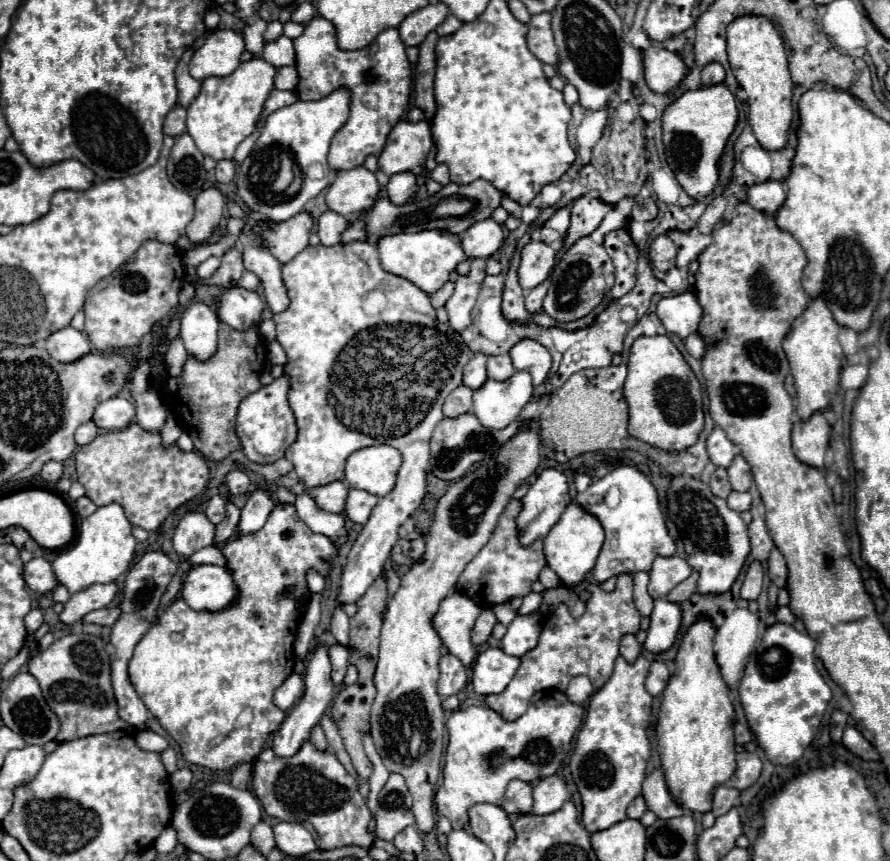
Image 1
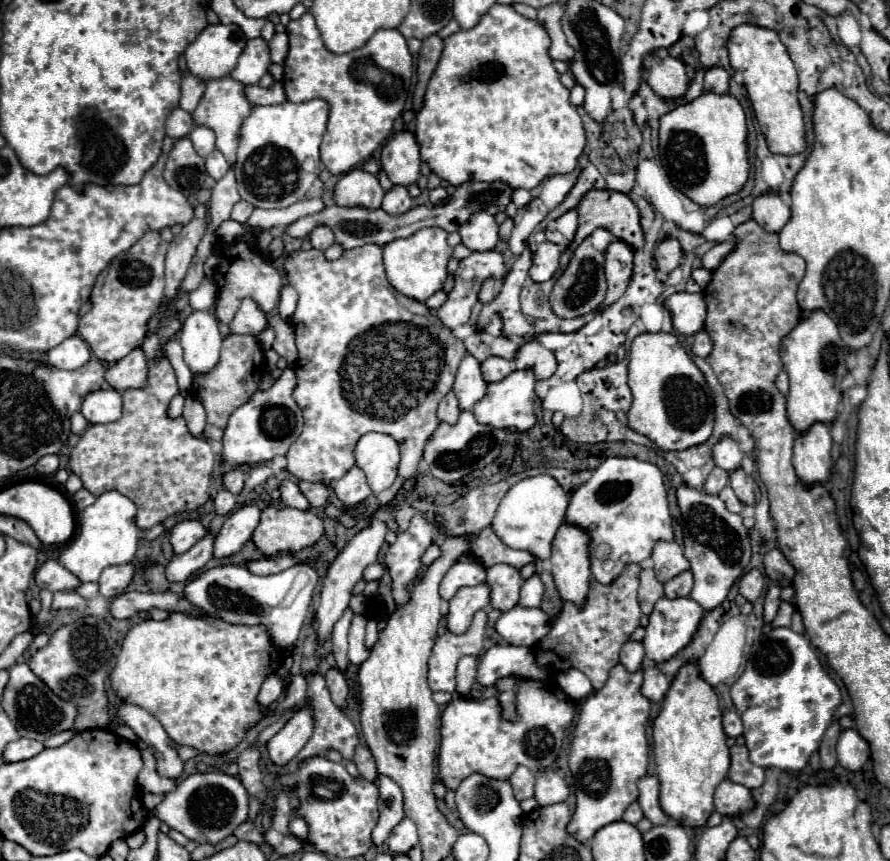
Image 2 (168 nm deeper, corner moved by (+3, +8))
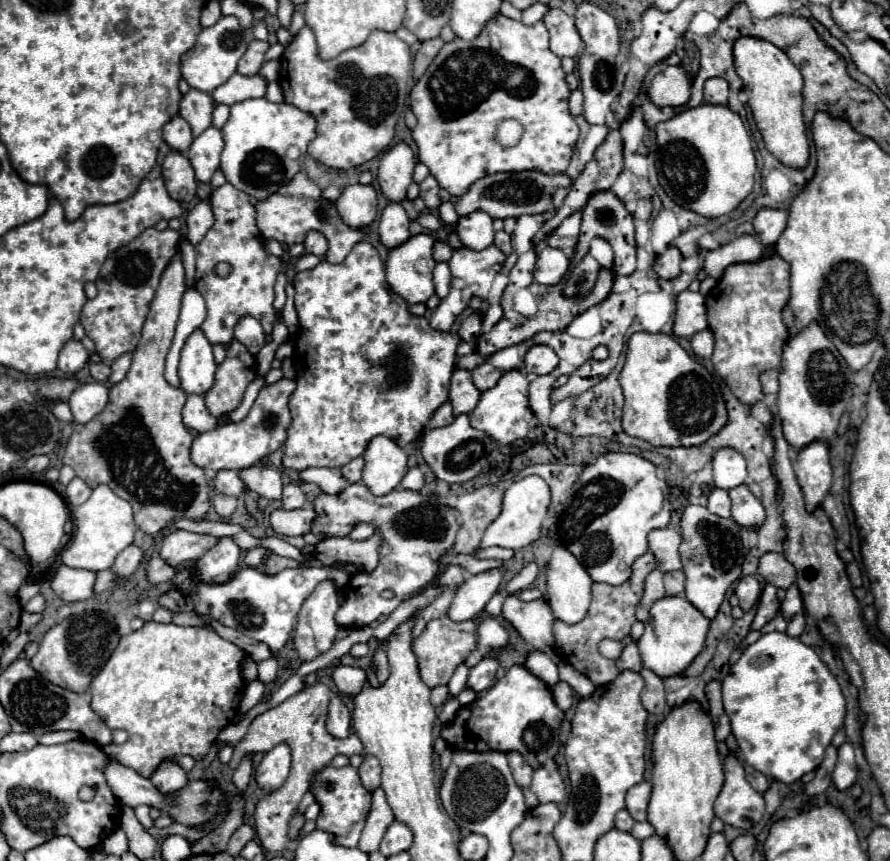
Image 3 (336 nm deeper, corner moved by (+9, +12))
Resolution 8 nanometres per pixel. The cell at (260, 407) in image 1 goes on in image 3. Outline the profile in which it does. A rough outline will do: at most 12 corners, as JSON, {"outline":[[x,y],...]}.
{"outline":[[295,382],[261,388],[241,422],[193,440],[191,460],[243,470],[279,450]]}

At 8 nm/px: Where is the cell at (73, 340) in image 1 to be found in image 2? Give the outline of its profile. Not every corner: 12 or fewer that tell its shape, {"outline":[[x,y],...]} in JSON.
{"outline":[[77,334],[47,354],[51,366],[77,370],[91,350]]}

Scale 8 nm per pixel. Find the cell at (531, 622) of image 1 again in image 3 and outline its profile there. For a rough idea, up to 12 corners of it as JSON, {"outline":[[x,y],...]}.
{"outline":[[505,598],[501,616],[535,650],[553,654],[553,612],[545,598]]}

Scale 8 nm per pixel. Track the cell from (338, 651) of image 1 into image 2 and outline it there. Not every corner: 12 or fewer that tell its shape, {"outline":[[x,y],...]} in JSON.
{"outline":[[327,672],[327,688],[335,706],[343,710],[349,698],[343,674]]}

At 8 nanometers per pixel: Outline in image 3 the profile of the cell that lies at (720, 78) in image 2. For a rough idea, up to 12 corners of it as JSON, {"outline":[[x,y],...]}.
{"outline":[[723,78],[705,82],[707,104],[727,104],[729,88]]}

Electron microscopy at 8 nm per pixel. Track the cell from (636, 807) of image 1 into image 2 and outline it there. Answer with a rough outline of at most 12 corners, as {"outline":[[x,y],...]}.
{"outline":[[637,802],[625,810],[623,820],[635,826],[643,812]]}

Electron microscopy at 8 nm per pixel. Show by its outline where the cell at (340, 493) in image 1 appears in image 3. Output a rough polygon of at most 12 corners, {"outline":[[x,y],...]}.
{"outline":[[291,482],[283,490],[283,508],[303,508],[307,502],[299,484]]}

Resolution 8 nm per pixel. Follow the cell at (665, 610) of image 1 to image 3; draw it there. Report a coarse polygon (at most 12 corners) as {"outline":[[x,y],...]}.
{"outline":[[665,596],[637,640],[643,666],[673,676],[703,650],[709,620]]}

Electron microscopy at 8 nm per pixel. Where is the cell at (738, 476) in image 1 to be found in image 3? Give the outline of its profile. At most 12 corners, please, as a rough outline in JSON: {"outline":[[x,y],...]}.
{"outline":[[729,490],[731,516],[739,526],[759,526],[765,512],[751,490]]}

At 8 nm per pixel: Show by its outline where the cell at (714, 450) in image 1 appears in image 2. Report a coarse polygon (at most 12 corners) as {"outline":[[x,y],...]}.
{"outline":[[725,436],[713,448],[713,460],[731,474],[741,468],[737,442]]}

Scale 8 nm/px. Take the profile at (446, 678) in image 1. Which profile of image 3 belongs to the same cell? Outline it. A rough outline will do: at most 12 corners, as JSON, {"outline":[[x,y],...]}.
{"outline":[[431,620],[413,650],[429,686],[447,684],[477,646],[473,620]]}

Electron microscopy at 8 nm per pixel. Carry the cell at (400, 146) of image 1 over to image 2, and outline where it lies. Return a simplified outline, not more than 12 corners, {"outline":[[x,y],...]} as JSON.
{"outline":[[411,132],[383,146],[381,168],[393,184],[421,176],[419,146]]}

